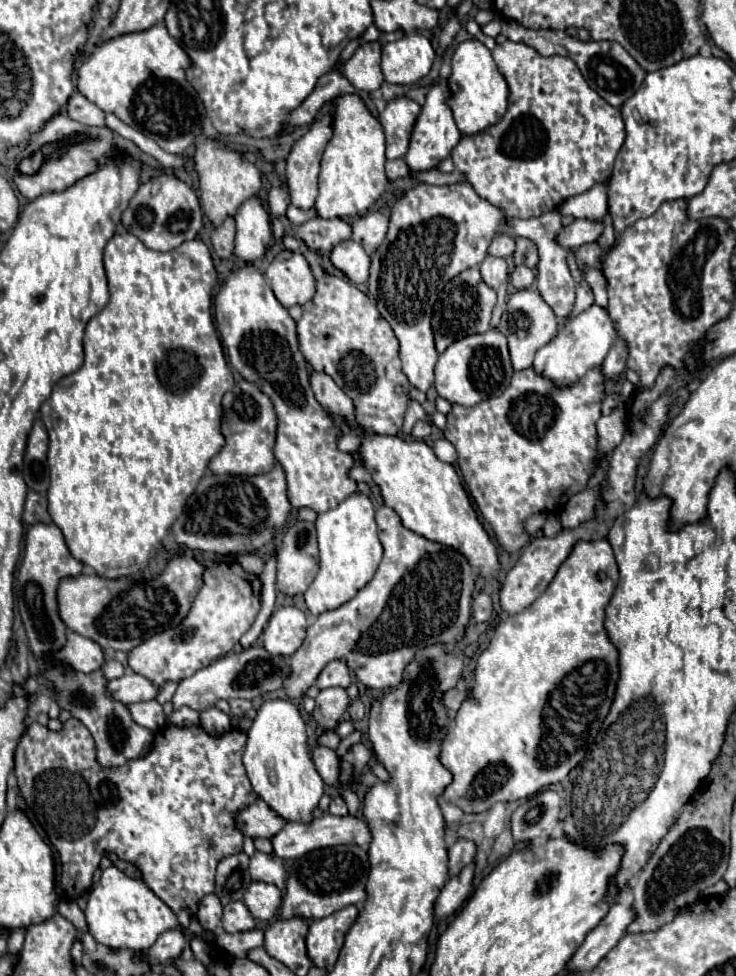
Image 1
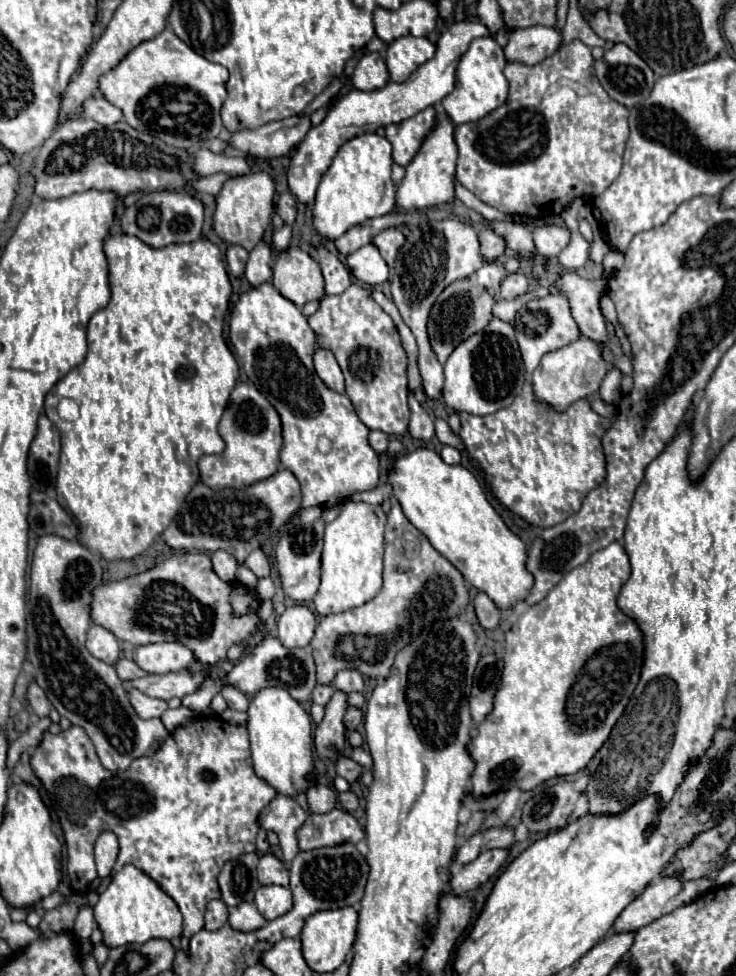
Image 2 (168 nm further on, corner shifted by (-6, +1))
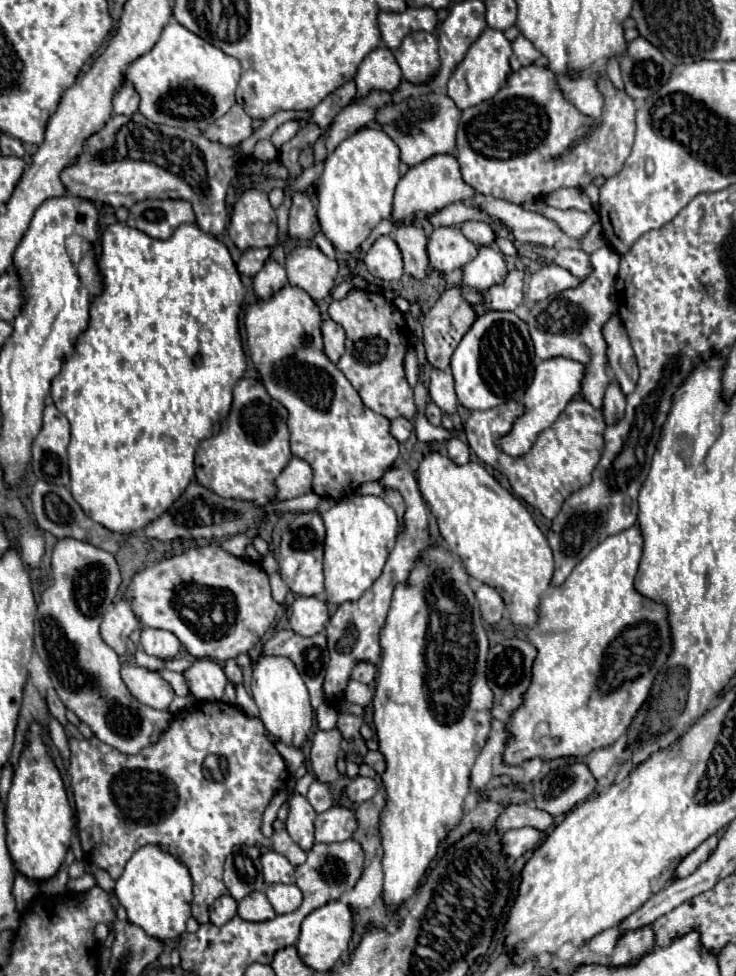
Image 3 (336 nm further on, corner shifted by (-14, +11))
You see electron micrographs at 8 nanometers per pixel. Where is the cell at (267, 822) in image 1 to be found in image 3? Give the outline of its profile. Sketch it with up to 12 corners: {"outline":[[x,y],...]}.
{"outline":[[292,794],[286,830],[304,852],[314,846],[314,808]]}

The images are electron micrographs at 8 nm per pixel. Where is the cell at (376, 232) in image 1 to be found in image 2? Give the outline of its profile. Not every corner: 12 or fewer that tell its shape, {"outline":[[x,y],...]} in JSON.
{"outline":[[386,228],[372,240],[386,264],[392,266],[404,234]]}

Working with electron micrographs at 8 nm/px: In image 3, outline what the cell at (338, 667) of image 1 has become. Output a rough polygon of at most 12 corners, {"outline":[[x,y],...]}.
{"outline":[[358,662],[352,678],[372,684],[376,678],[376,666],[370,662]]}

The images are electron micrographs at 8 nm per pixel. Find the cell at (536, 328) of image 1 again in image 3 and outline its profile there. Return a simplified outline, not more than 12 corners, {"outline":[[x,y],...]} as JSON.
{"outline":[[592,252],[592,276],[536,302],[536,356],[584,364],[582,398],[602,408],[604,322],[620,256]]}

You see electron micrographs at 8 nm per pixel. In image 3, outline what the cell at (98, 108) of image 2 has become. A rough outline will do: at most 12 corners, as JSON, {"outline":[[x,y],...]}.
{"outline":[[126,82],[114,96],[114,114],[136,114],[140,96]]}

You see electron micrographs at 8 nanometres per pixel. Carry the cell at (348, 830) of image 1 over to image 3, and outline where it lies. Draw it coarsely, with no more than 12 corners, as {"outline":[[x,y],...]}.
{"outline":[[334,806],[316,818],[316,842],[344,842],[354,812]]}

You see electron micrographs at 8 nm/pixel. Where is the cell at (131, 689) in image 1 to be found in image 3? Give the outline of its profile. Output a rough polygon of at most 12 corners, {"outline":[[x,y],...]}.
{"outline":[[196,660],[184,672],[200,702],[224,696],[226,674],[212,660]]}

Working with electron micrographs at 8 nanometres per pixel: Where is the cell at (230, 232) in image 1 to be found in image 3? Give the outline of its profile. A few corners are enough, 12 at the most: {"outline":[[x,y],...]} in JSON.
{"outline":[[250,248],[238,262],[238,272],[256,276],[270,248]]}

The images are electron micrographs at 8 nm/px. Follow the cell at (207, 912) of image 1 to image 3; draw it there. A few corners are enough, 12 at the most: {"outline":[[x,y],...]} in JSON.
{"outline":[[220,896],[210,910],[210,922],[226,924],[236,916],[238,902]]}

